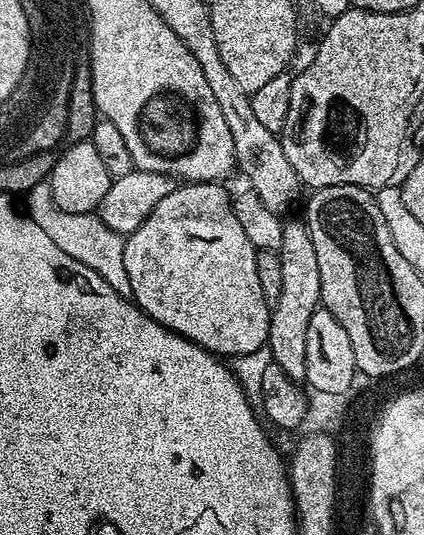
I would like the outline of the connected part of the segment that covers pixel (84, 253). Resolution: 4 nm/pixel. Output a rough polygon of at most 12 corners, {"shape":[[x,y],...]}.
{"shape":[[47,182],[26,215],[57,246],[131,297],[125,237],[99,215],[70,214]]}

